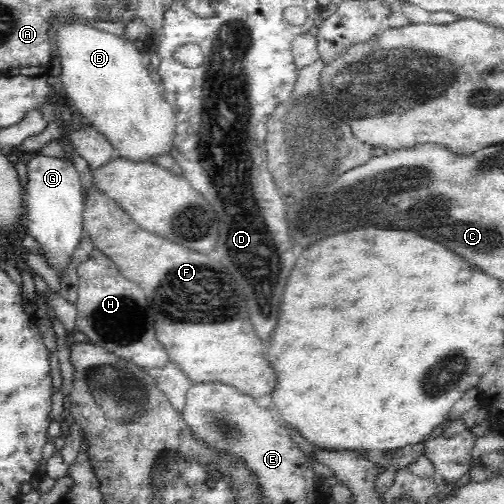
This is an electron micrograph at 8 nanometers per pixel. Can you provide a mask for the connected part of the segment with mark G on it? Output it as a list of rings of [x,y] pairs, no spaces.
[[[34,152],[26,163],[28,182],[25,185],[26,202],[29,211],[29,233],[41,244],[45,250],[43,256],[59,275],[67,268],[71,255],[83,234],[82,214],[83,198],[81,191],[81,175],[74,164],[68,158],[45,156]]]

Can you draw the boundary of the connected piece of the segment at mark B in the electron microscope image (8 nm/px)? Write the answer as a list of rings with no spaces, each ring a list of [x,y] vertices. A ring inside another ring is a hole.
[[[84,23],[62,27],[56,40],[66,98],[106,137],[118,156],[154,165],[162,156],[173,156],[176,108],[165,99],[163,87],[152,81],[150,67],[142,64],[142,53],[130,42]]]

